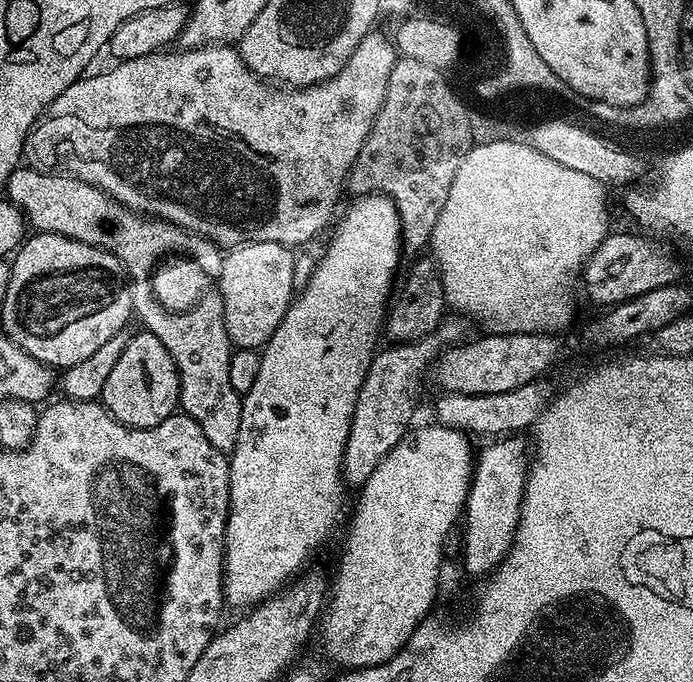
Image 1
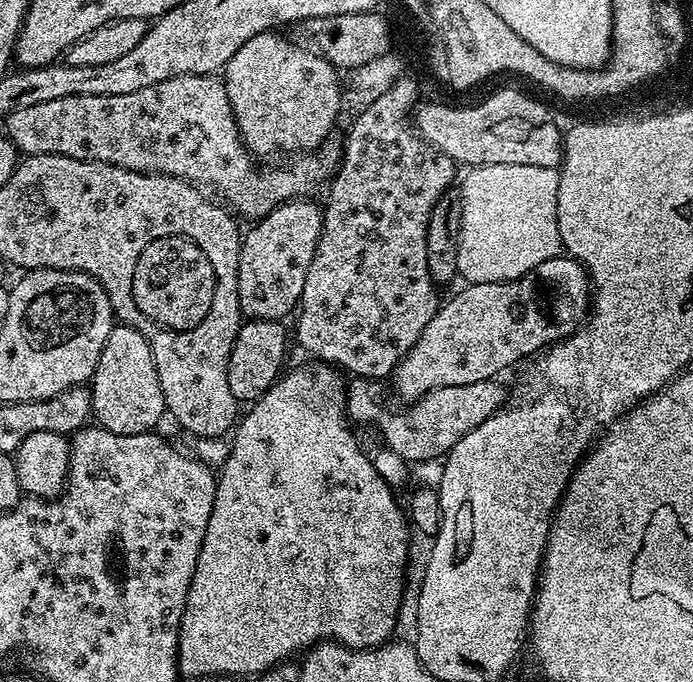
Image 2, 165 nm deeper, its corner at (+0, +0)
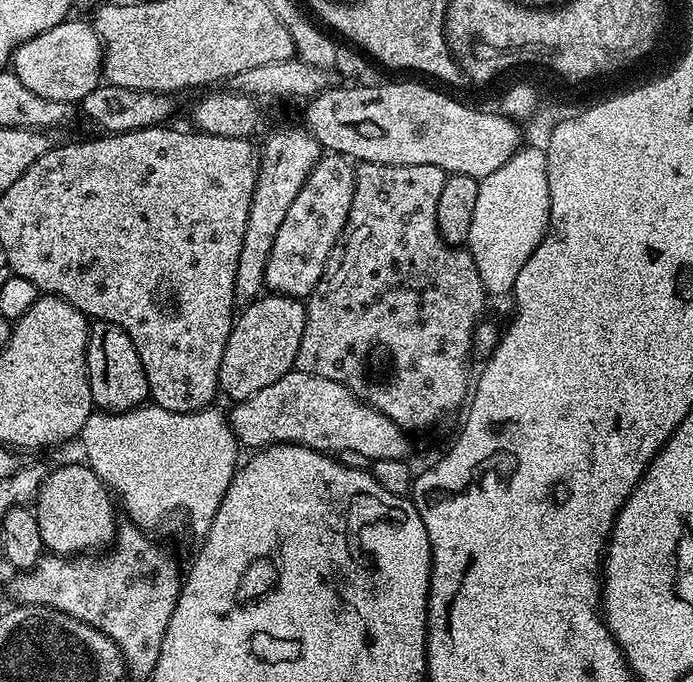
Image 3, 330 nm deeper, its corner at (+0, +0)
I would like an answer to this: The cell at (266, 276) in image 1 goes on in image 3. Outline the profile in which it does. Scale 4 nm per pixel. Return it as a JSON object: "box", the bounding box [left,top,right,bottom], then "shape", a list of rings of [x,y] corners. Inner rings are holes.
{"box":[264,154,356,298],"shape":[[[339,154],[321,155],[298,190],[298,196],[290,202],[290,210],[286,210],[286,219],[282,221],[282,226],[278,226],[278,234],[274,234],[264,274],[265,285],[273,293],[307,298],[314,286],[318,286],[348,224],[355,185],[356,173],[345,157]]]}

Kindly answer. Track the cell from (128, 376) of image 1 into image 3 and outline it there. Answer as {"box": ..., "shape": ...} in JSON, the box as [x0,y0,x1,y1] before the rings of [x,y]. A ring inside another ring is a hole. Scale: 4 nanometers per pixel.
{"box":[85,320,149,412],"shape":[[[92,320],[88,330],[85,368],[88,370],[88,385],[93,405],[105,412],[125,412],[138,408],[149,399],[146,374],[134,350],[134,342],[122,326],[105,320]]]}

